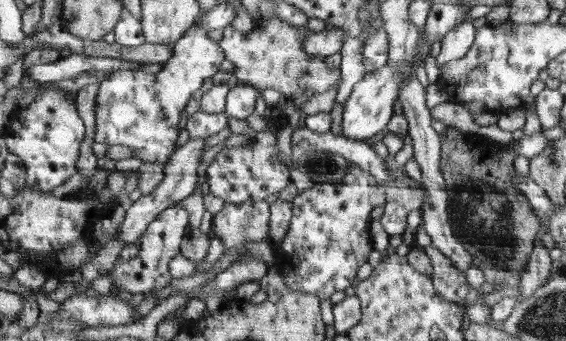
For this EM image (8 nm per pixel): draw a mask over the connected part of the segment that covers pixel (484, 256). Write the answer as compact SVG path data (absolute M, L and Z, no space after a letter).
M447 127L442 143L442 173L447 181L450 194L450 223L454 235L464 244L473 257L482 262L495 264L499 268L508 270L516 276L524 274L526 264L534 252L535 243L541 232L541 221L534 213L530 202L517 190L512 183L515 164L520 161L517 152L511 148L504 148L502 144L477 135L469 135L457 128Z

